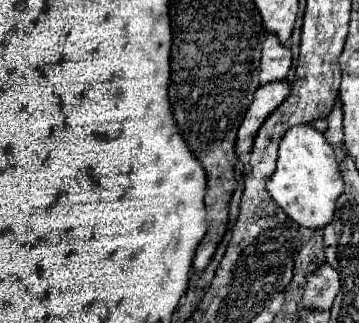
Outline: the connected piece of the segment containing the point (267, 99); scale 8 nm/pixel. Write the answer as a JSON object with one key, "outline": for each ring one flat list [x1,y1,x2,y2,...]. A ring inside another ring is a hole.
{"outline":[[286,80,270,82,270,84,264,84,256,90,254,102,248,108,248,112,240,124,240,130,238,130,238,140,236,140,238,158,248,160,252,146,254,146,256,132,260,130,264,120,288,98,288,94,290,94,290,84]]}

